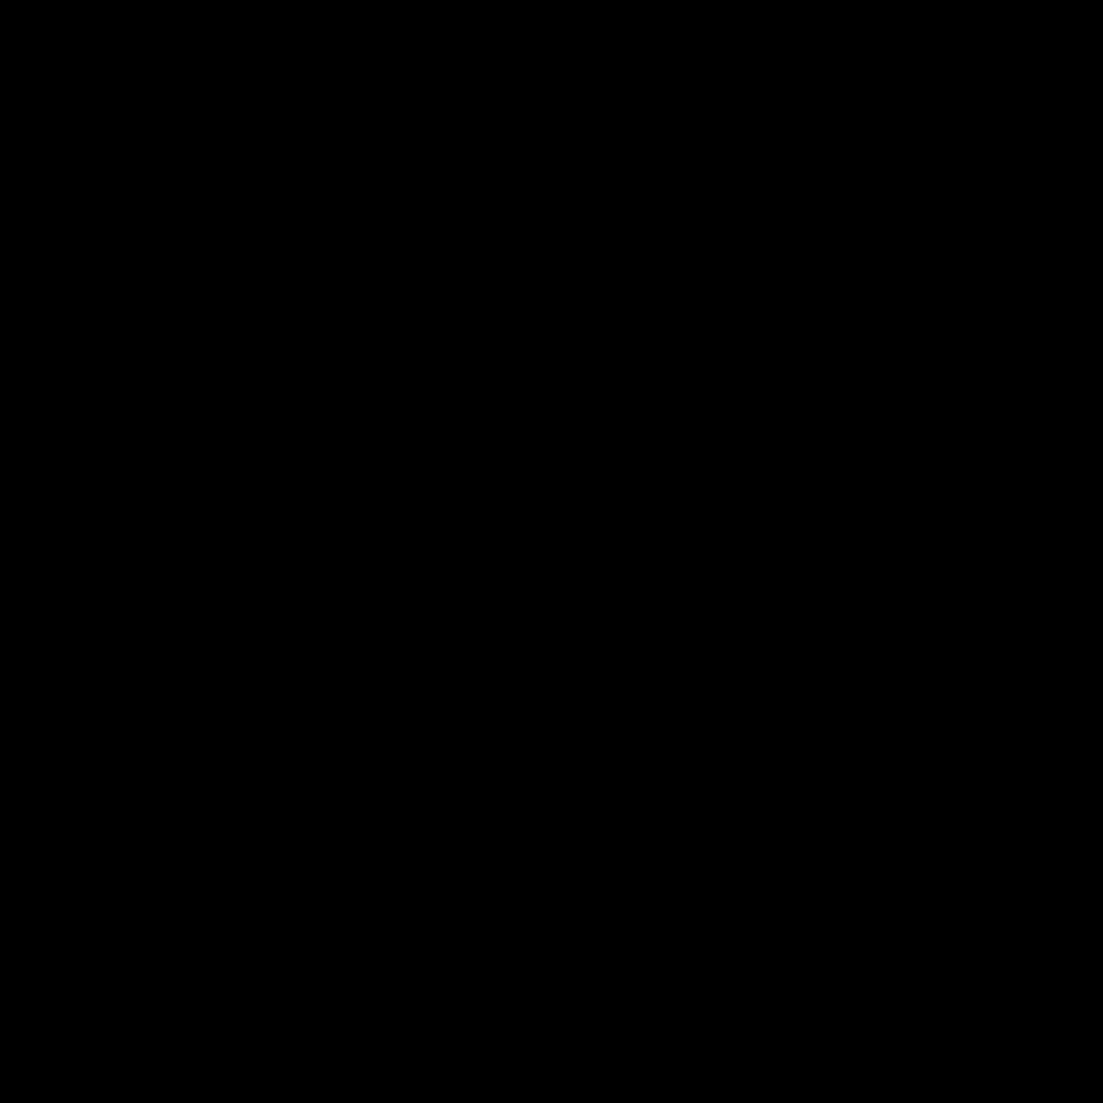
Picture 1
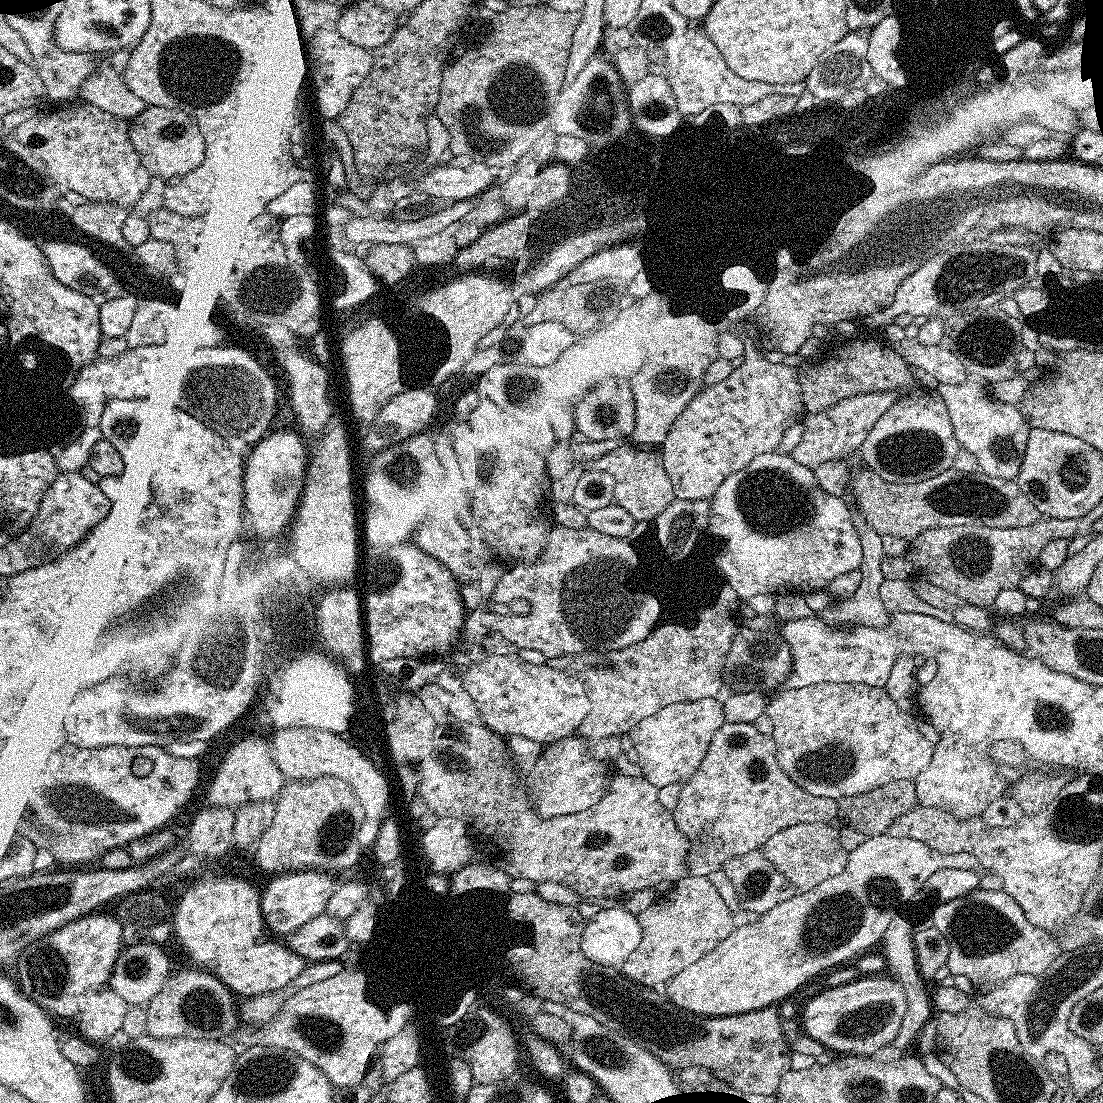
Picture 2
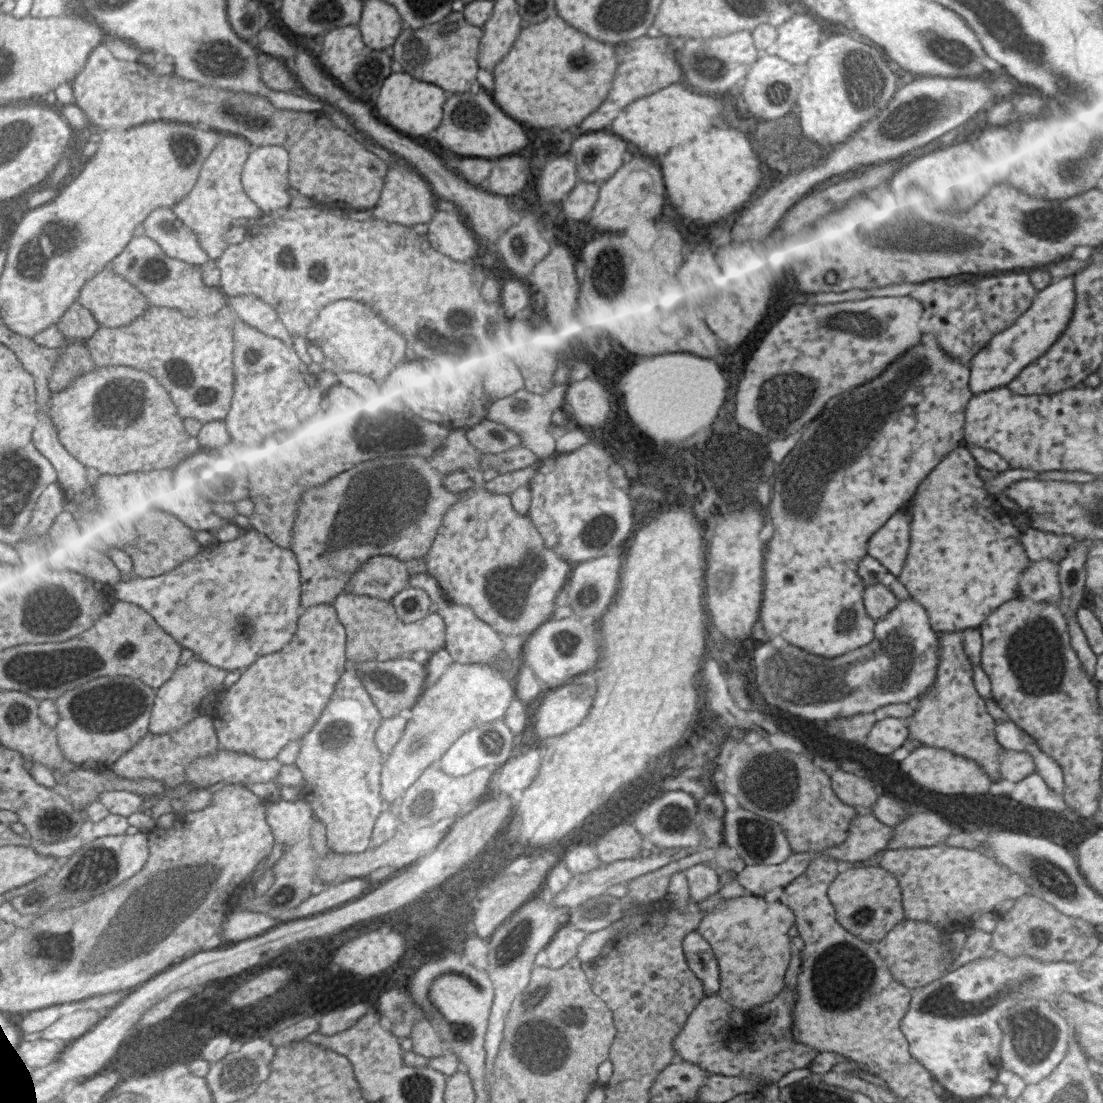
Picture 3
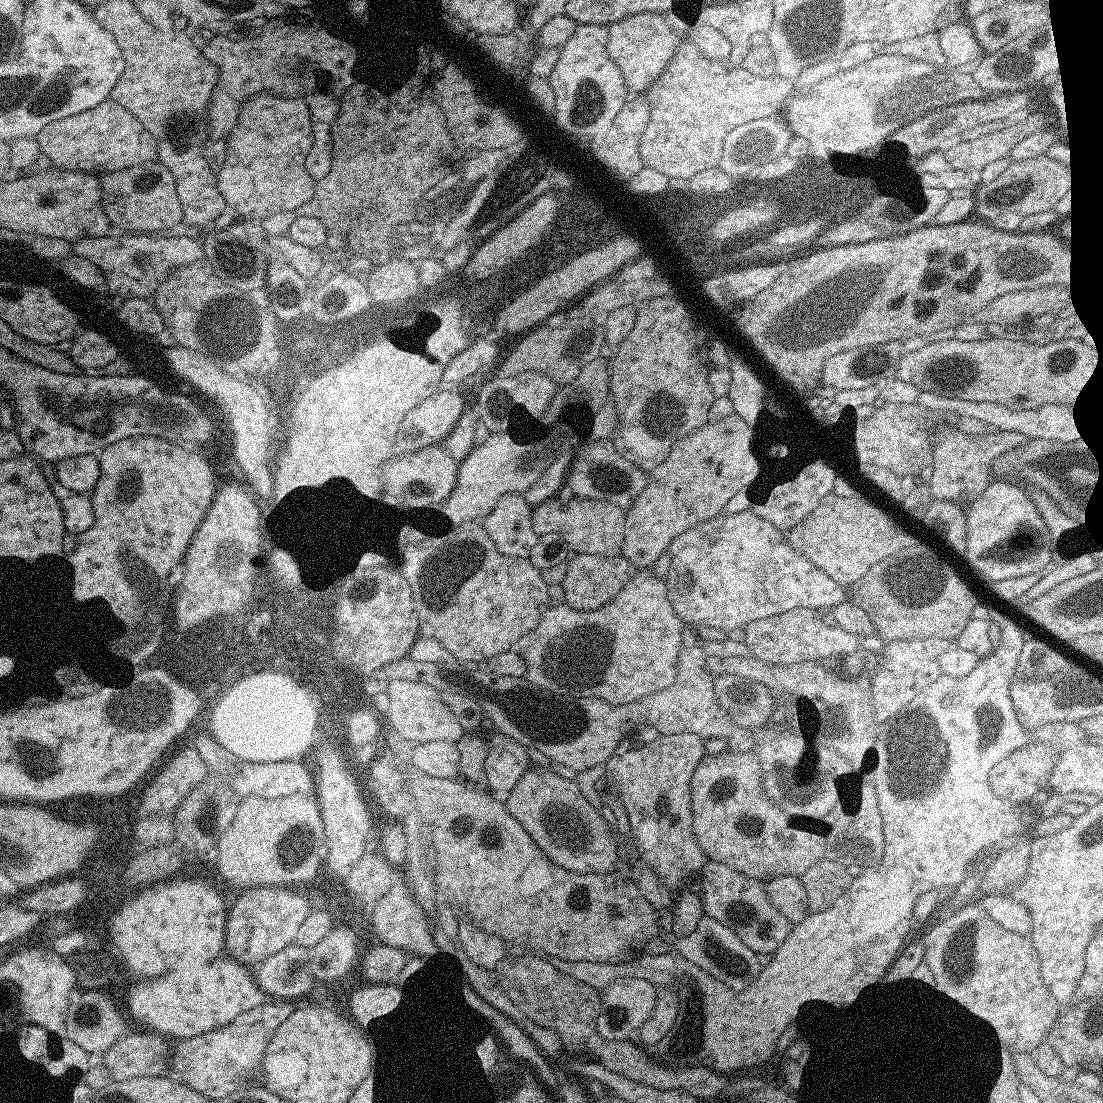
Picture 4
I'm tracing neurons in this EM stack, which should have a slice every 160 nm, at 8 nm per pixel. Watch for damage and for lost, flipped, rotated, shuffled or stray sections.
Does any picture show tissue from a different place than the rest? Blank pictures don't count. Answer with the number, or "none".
none

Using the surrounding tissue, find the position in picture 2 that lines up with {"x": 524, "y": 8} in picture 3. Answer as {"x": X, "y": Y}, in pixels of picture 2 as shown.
{"x": 388, "y": 1048}

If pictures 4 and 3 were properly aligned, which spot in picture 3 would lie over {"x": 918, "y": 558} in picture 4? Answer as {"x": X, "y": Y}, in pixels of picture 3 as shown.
{"x": 54, "y": 636}

